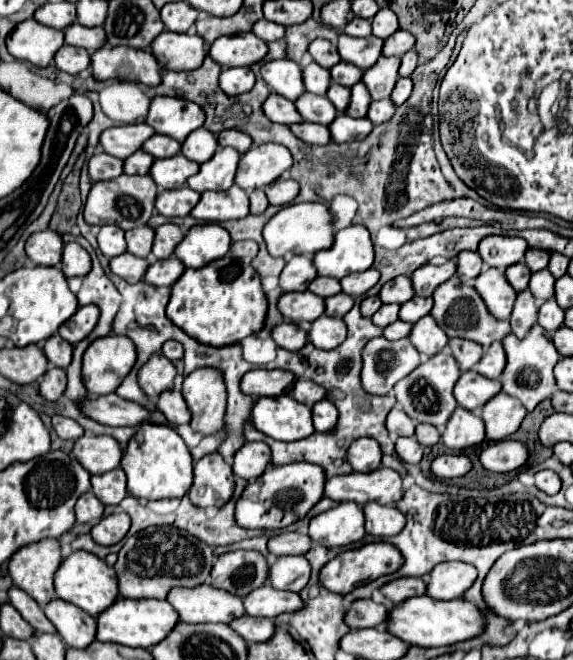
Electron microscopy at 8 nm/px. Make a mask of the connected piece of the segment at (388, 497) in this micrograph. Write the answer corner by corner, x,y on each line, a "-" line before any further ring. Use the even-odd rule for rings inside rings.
387,467
369,473
337,475
325,481
325,497
337,503
355,501
363,505
367,501
377,501
381,505
389,505
399,501
401,495
401,477
397,471

